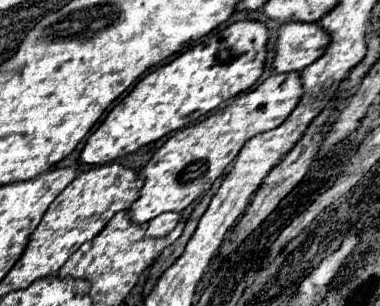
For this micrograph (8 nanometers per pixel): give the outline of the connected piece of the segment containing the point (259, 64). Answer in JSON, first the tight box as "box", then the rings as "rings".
{"box":[80,21,268,165],"rings":[[[238,21],[224,31],[208,35],[204,43],[178,55],[172,63],[148,73],[104,123],[90,135],[82,149],[80,163],[104,165],[122,155],[162,139],[164,135],[192,125],[198,117],[216,109],[222,101],[248,91],[264,73],[268,53],[268,27],[260,21]]]}

